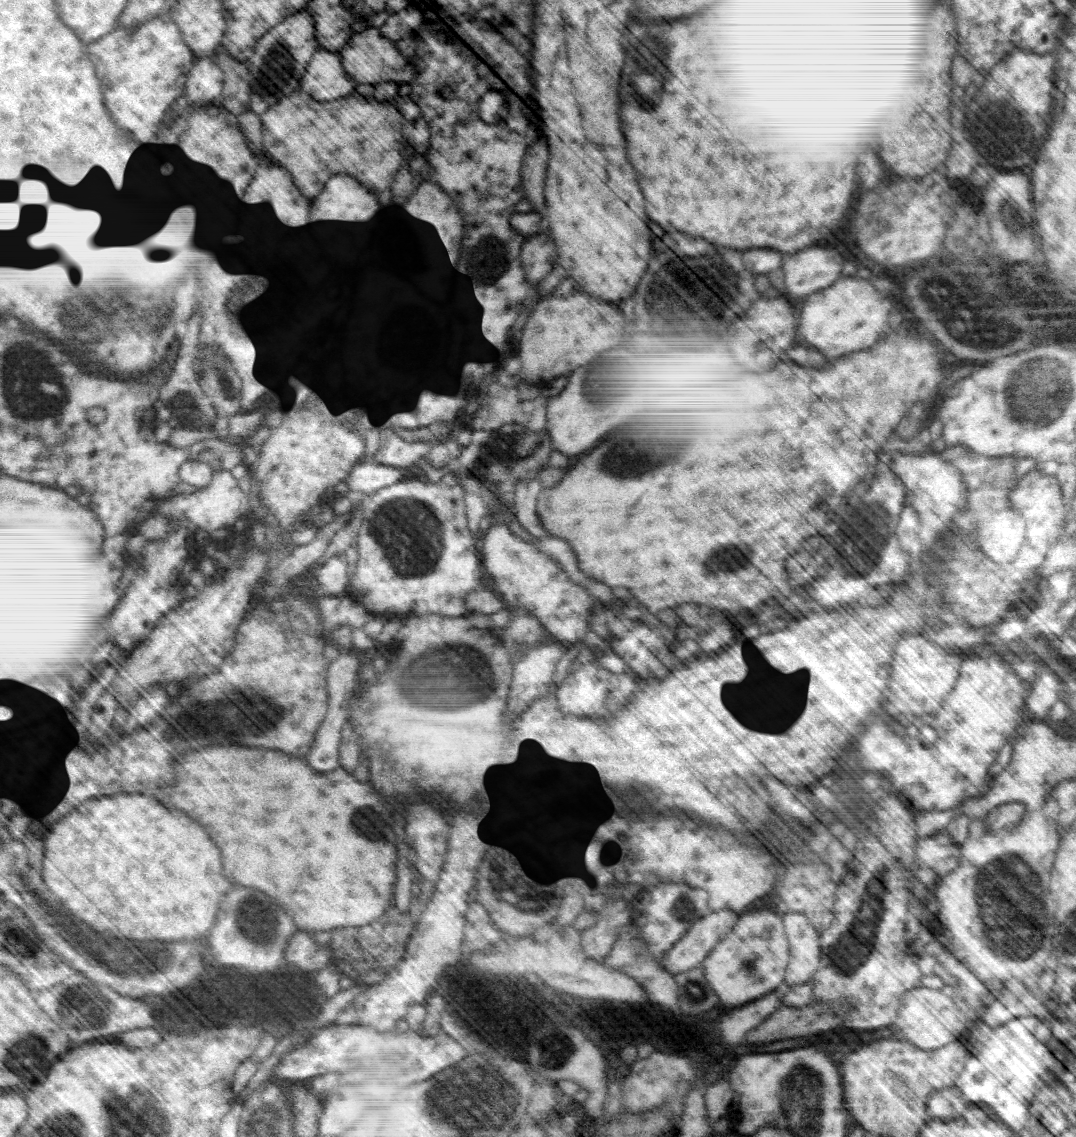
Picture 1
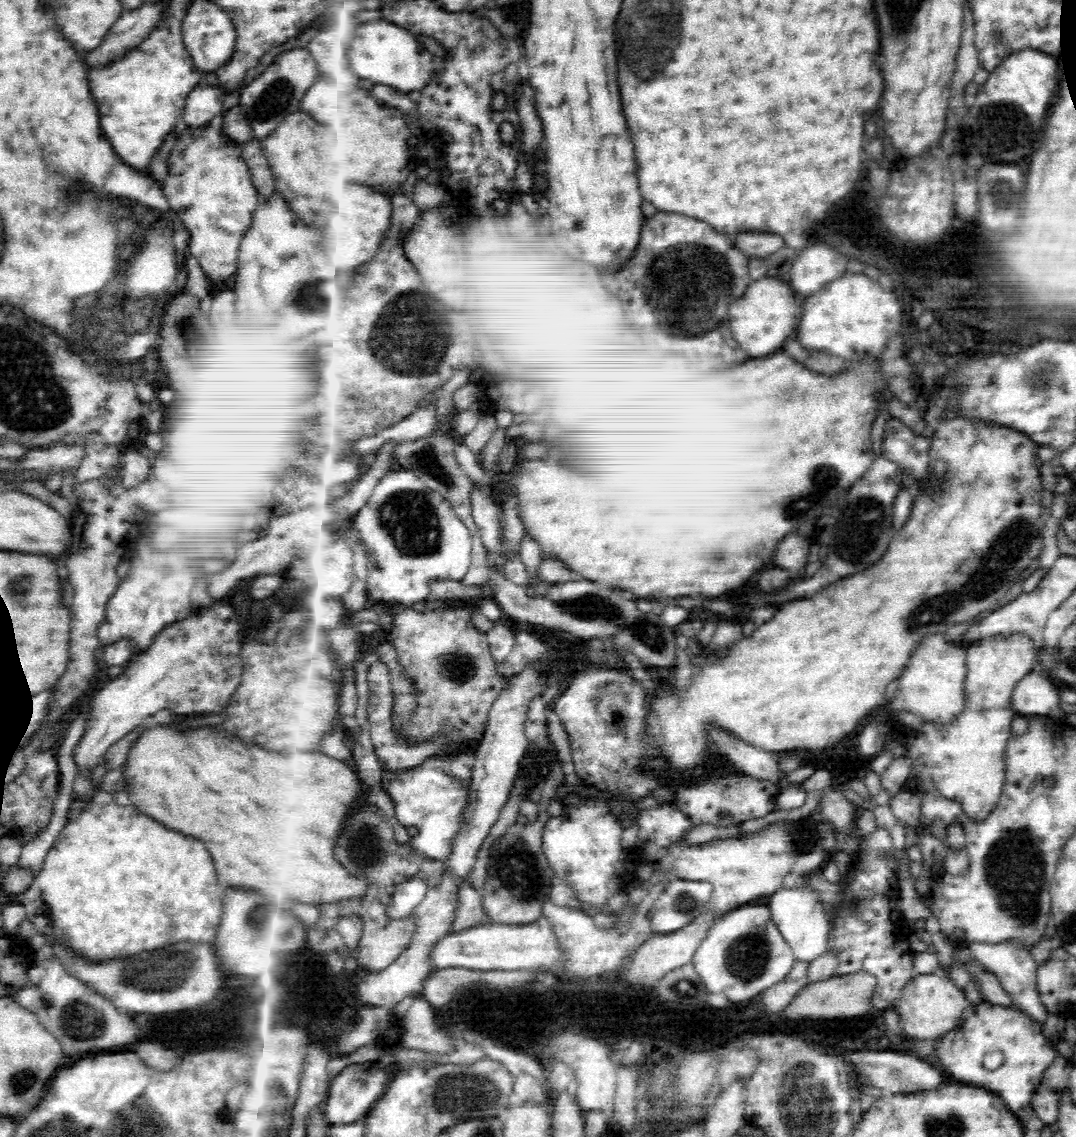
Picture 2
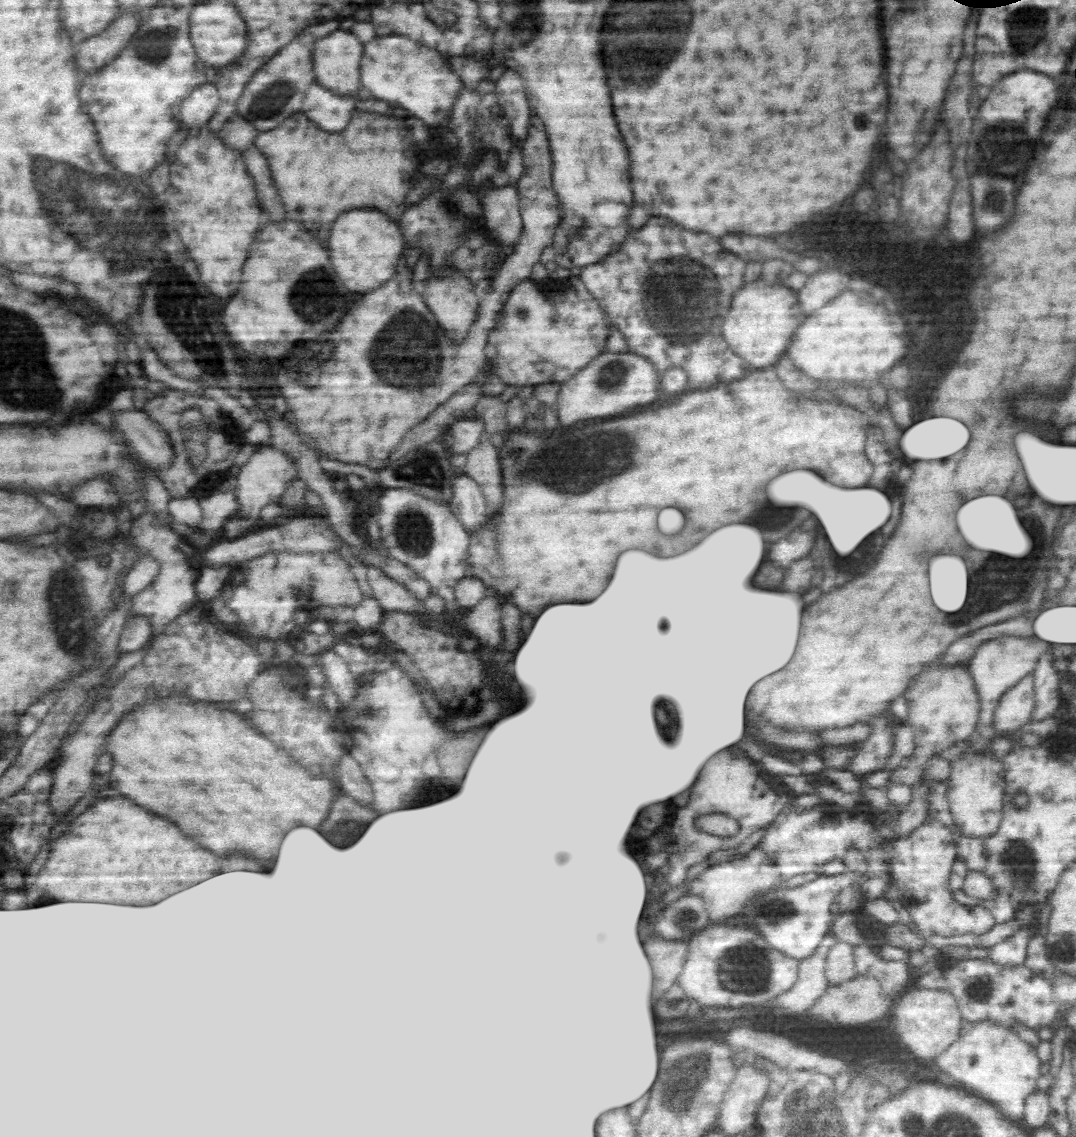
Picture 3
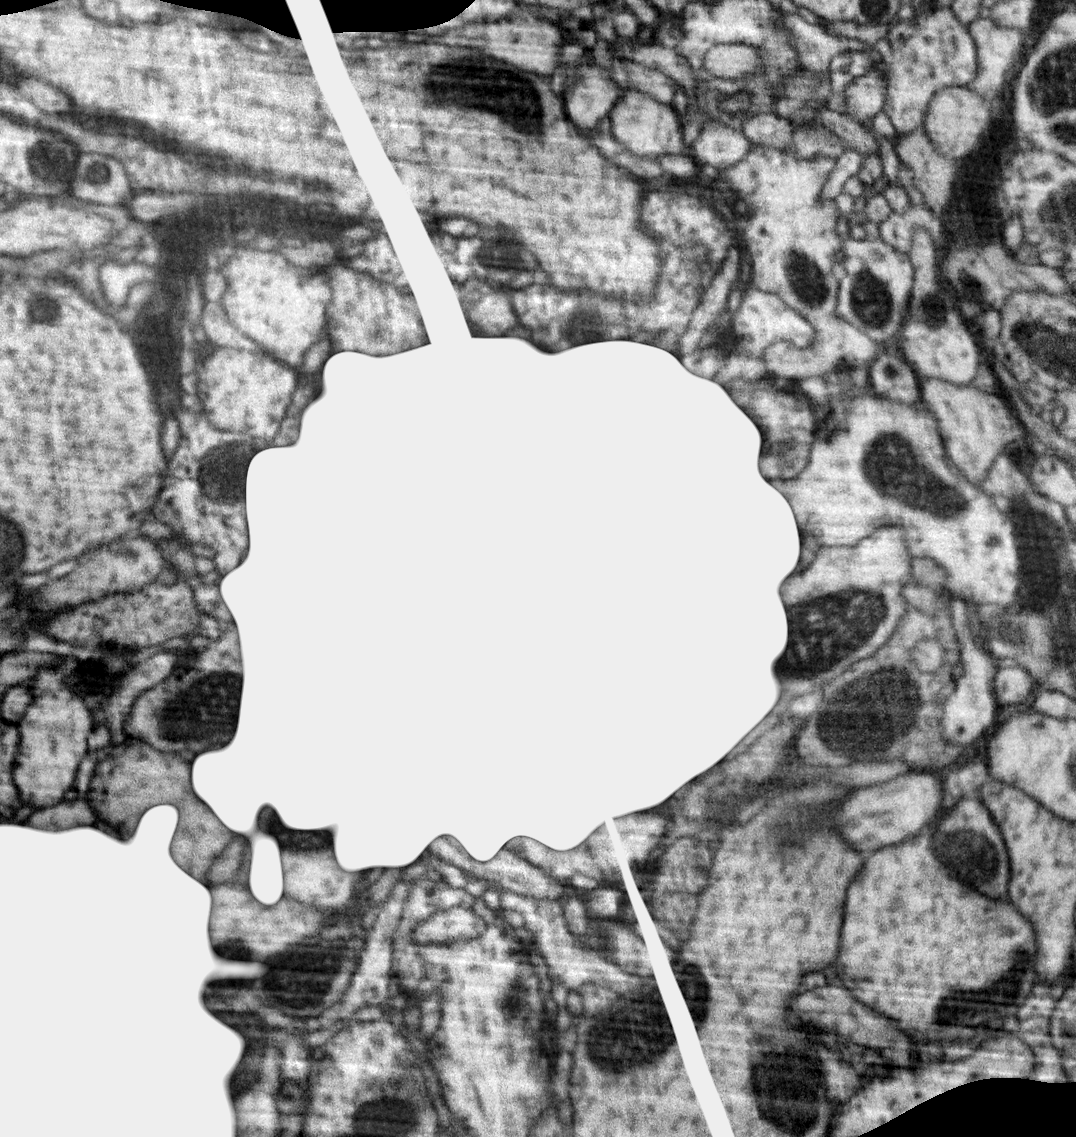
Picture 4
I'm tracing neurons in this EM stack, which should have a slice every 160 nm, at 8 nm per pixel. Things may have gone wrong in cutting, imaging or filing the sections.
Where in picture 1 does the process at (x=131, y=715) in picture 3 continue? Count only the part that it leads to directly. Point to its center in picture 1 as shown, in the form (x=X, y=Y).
(x=323, y=845)

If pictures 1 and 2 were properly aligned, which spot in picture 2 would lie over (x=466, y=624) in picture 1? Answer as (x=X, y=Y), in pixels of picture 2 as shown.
(x=467, y=613)

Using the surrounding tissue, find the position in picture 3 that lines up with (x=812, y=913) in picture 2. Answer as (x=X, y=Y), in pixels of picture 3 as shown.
(x=811, y=924)

